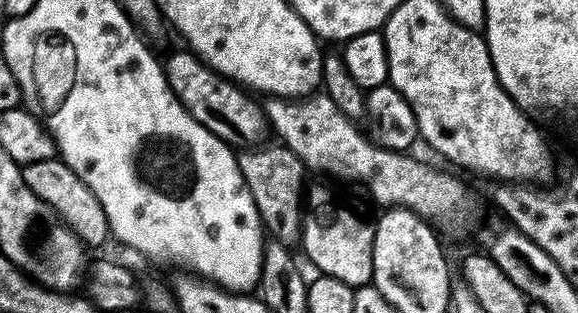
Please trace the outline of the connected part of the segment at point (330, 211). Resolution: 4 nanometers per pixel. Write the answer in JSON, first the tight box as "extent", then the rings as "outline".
{"extent":[299,183,375,288],"outline":[[[316,183],[307,188],[304,208],[304,228],[300,231],[299,246],[304,247],[308,259],[321,275],[338,277],[352,288],[366,287],[372,283],[374,269],[375,226],[367,223],[346,200],[335,195],[328,187]]]}

